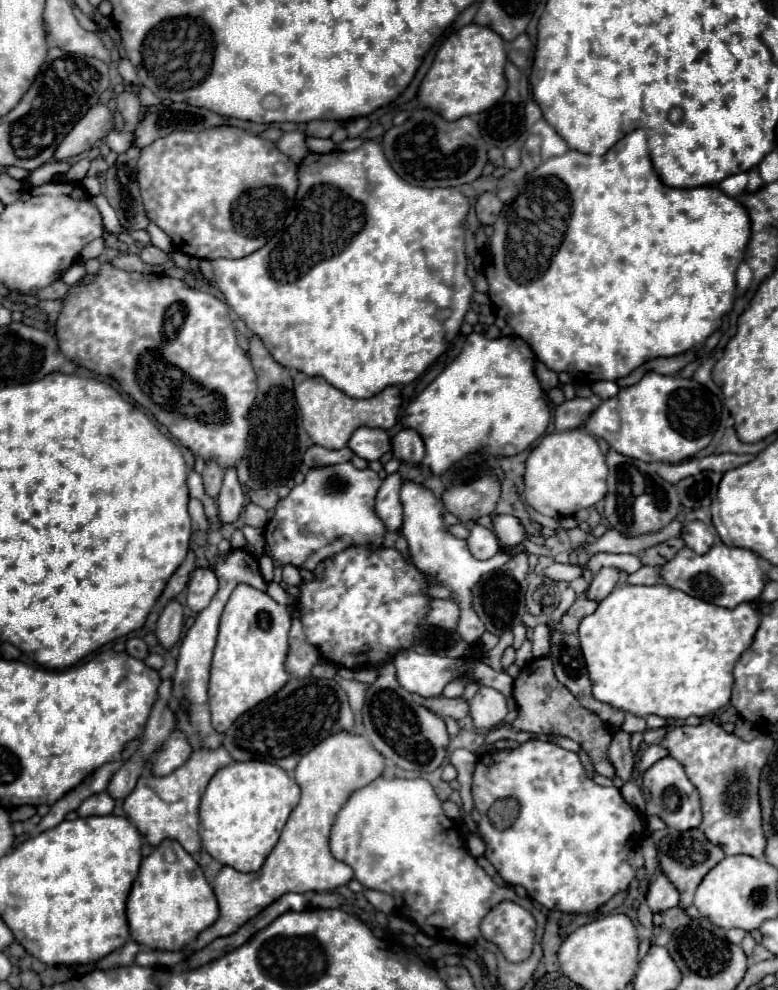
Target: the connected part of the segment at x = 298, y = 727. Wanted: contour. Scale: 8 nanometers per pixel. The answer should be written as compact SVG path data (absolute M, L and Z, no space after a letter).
M290 679L276 695L258 703L254 709L246 711L236 723L226 731L226 749L234 761L266 761L276 763L284 771L292 773L302 755L312 751L326 737L352 731L354 713L348 705L346 691L334 679Z

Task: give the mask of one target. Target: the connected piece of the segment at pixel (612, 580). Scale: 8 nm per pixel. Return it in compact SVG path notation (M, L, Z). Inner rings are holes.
M602 567L594 575L594 581L592 581L590 589L586 591L586 597L596 599L596 601L602 601L604 597L608 597L612 593L612 589L618 583L618 577L620 577L620 571L618 569L614 569L614 567Z

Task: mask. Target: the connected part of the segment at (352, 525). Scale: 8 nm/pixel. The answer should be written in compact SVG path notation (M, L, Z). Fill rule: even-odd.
M352 463L310 469L304 483L296 485L286 499L276 505L274 517L264 529L264 541L270 557L284 565L314 571L322 561L348 547L380 549L386 533L384 523L374 513L374 499L380 489L380 477L372 469L356 469ZM350 537L348 543L340 543Z

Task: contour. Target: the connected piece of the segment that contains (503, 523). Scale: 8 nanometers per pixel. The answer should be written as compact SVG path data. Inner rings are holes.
M494 515L494 531L506 551L516 551L520 543L530 537L520 519L512 515Z

